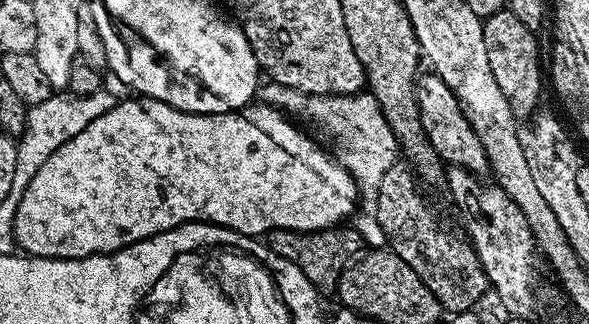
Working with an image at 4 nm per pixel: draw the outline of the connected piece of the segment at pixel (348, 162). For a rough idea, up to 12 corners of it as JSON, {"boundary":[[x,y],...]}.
{"boundary":[[268,81],[261,98],[335,141],[361,183],[353,228],[386,247],[375,205],[400,149],[374,96],[302,94]]}

